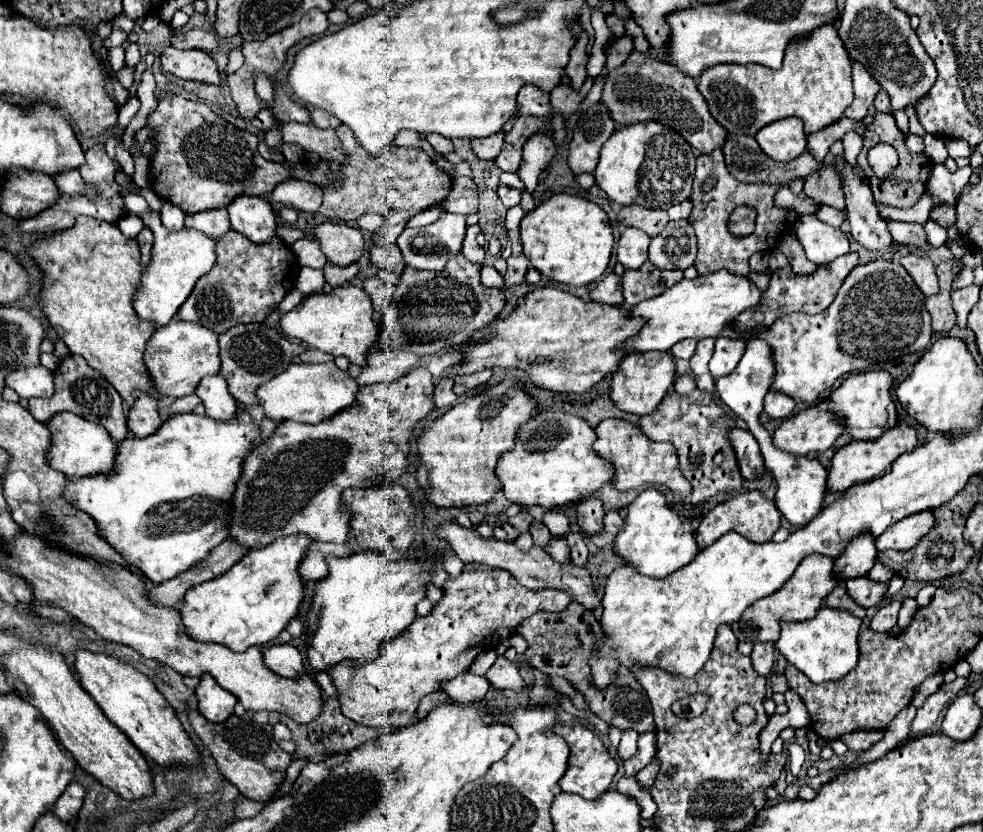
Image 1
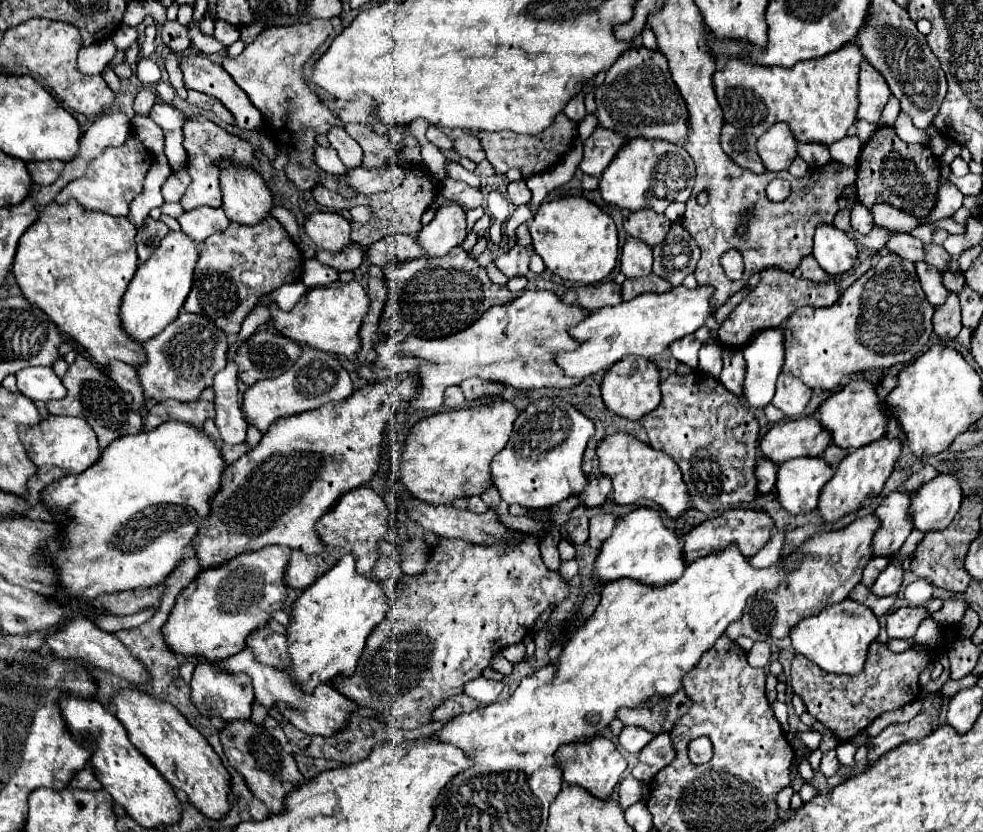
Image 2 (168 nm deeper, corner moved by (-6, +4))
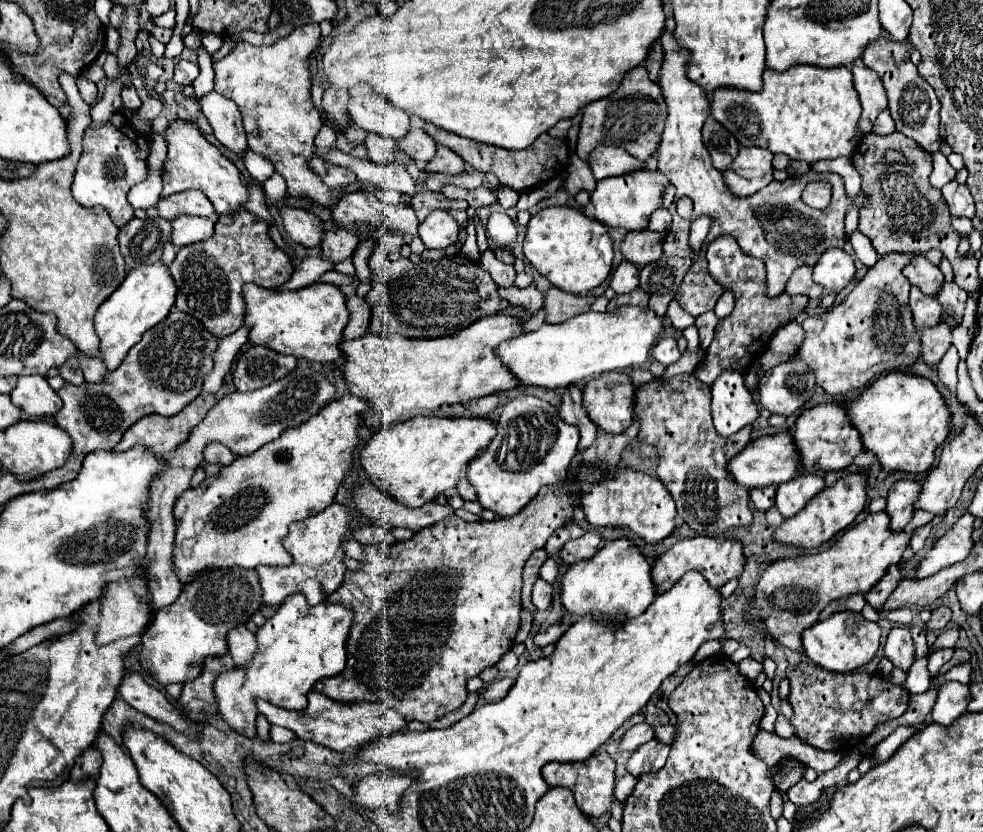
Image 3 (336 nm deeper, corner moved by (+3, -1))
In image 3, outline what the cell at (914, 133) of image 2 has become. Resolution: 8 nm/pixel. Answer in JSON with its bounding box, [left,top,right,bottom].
[873,110,895,134]

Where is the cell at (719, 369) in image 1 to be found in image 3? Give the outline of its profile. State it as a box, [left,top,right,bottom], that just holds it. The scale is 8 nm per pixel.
[711,372,759,436]

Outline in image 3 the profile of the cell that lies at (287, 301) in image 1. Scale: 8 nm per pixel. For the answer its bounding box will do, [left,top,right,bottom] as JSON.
[203,442,235,466]

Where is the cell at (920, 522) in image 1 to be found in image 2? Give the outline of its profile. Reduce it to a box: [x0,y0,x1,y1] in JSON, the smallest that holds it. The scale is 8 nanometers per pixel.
[910,473,962,533]

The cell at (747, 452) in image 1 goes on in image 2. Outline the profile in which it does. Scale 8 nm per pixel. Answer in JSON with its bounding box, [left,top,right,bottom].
[756,459,778,495]

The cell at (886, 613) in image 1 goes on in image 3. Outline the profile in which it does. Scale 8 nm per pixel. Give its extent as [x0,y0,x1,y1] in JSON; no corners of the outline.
[885,624,915,670]

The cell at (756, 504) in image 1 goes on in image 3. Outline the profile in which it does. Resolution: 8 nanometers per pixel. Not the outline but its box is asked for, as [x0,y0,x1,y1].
[653,536,745,594]

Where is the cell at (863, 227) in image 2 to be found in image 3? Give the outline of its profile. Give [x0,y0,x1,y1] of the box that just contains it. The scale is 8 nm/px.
[849,230,879,266]

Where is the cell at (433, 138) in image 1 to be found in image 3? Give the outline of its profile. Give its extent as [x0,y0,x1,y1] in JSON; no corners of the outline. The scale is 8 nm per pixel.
[399,128,437,162]

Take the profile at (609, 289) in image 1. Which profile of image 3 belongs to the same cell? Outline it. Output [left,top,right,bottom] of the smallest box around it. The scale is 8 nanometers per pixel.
[545,286,607,324]

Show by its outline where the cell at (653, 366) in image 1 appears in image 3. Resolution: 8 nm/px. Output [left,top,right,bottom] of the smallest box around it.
[583,372,635,434]

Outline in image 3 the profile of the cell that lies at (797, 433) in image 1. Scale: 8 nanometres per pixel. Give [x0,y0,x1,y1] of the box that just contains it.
[729,432,801,488]

